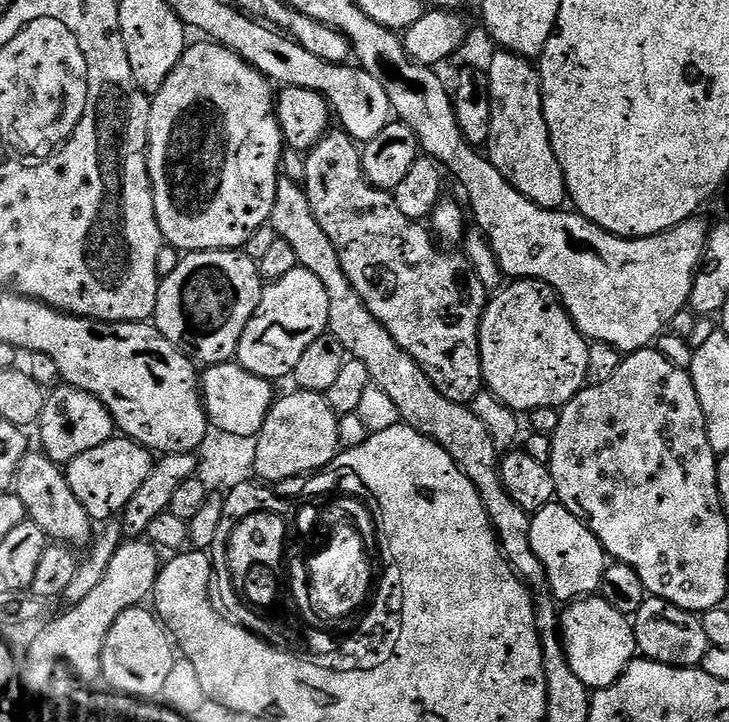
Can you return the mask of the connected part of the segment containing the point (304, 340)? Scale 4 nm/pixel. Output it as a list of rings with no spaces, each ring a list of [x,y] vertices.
[[[295,268],[286,274],[286,278],[278,278],[278,282],[268,284],[264,289],[258,310],[254,318],[246,326],[242,334],[242,342],[238,342],[236,360],[250,374],[258,374],[262,378],[279,382],[283,376],[291,377],[296,371],[302,353],[314,342],[314,338],[328,332],[328,319],[330,318],[330,294],[326,294],[326,286],[309,268]]]

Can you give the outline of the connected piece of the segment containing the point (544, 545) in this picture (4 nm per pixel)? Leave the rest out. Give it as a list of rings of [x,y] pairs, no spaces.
[[[550,503],[532,516],[530,546],[534,546],[534,554],[538,554],[546,570],[548,587],[557,601],[575,602],[599,593],[606,567],[604,547],[587,524],[570,514],[570,510],[566,510],[563,504]]]

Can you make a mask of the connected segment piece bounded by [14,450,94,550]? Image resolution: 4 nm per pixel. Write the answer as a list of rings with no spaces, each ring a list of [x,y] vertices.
[[[32,450],[22,458],[16,471],[14,491],[24,504],[27,519],[37,524],[49,541],[66,544],[76,550],[84,550],[91,545],[94,539],[92,517],[82,502],[74,498],[74,490],[70,490],[65,469],[44,455],[43,451]]]

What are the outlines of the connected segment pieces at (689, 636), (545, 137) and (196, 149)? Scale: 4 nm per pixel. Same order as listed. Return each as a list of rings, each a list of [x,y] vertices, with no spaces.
[[[648,596],[631,621],[637,653],[645,660],[653,660],[671,668],[698,668],[710,647],[704,621],[697,613],[682,610],[657,596]]]
[[[496,50],[492,61],[486,65],[488,81],[490,82],[490,98],[492,99],[492,125],[490,138],[486,145],[486,155],[493,164],[525,198],[534,202],[539,208],[560,210],[565,207],[569,199],[568,187],[564,181],[564,171],[552,149],[550,134],[544,117],[544,99],[540,85],[540,73],[537,65],[529,57],[520,56],[516,52]]]
[[[217,42],[206,44],[189,43],[185,47],[178,66],[166,78],[162,90],[151,97],[150,130],[148,131],[148,173],[154,194],[154,212],[158,218],[160,233],[164,236],[165,245],[171,246],[181,253],[219,252],[221,250],[240,250],[247,245],[248,239],[263,224],[269,223],[276,201],[276,191],[282,179],[282,161],[286,151],[283,130],[276,117],[276,97],[274,84],[252,64],[248,64],[237,52],[232,52],[226,45]]]

